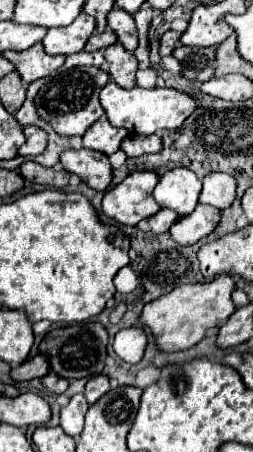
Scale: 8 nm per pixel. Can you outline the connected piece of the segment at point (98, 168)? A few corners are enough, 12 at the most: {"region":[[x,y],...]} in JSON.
{"region":[[67,149],[59,161],[95,191],[111,183],[111,165],[99,151]]}

